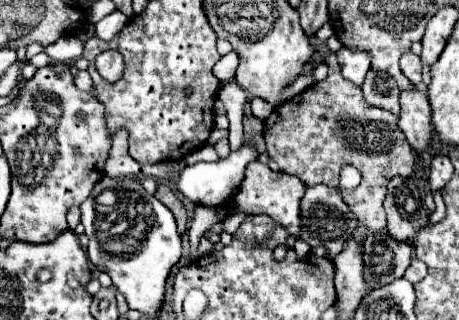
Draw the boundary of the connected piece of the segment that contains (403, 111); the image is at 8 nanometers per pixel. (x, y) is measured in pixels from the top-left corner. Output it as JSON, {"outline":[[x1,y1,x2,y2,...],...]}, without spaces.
{"outline":[[412,87,400,93,400,115,398,115,398,127,406,135,408,143,416,149,422,151,432,133,430,125,430,103,428,97]]}

